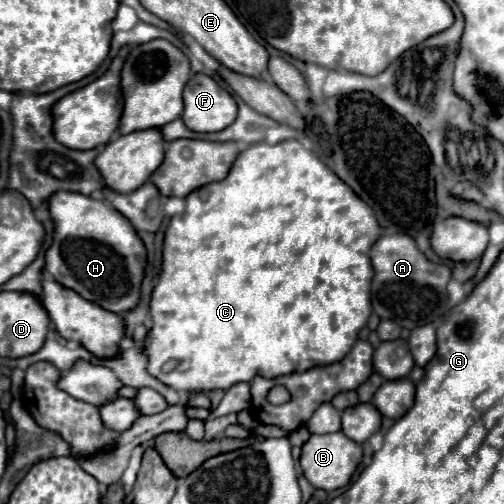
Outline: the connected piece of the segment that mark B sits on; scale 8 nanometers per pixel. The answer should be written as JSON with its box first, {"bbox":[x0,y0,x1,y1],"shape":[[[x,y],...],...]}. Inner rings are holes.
{"bbox":[300,431,362,491],"shape":[[[342,431],[338,433],[328,433],[328,435],[312,435],[304,445],[302,445],[302,455],[300,455],[300,467],[304,477],[310,481],[310,485],[324,489],[324,491],[334,491],[340,487],[346,487],[362,463],[362,447],[348,439]]]}

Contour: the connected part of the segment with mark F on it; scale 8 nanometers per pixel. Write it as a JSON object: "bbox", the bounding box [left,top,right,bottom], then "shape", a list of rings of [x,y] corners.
{"bbox":[182,73,236,133],"shape":[[[204,73],[192,75],[184,89],[182,119],[188,129],[198,133],[222,131],[236,119],[234,97]]]}

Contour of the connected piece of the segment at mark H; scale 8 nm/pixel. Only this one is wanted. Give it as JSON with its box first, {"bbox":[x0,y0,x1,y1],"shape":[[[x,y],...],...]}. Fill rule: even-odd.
{"bbox":[46,191,146,311],"shape":[[[58,191],[50,197],[50,215],[56,225],[56,239],[46,251],[46,271],[64,287],[76,291],[92,303],[102,305],[108,311],[132,311],[140,301],[140,285],[146,269],[146,247],[136,229],[132,229],[132,225],[128,225],[128,221],[120,217],[120,211],[112,209],[106,201],[70,191]]]}

